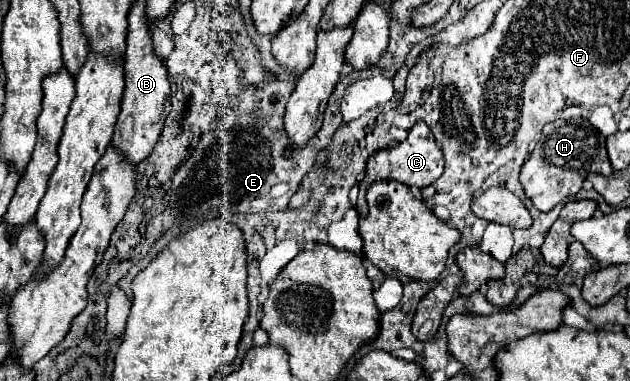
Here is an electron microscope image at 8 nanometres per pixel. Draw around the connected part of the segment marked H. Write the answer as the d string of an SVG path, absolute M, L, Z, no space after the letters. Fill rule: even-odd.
M573 117L569 121L553 121L543 127L535 151L521 167L519 181L535 209L551 211L557 203L577 195L589 173L611 175L611 161L605 151L605 139L599 131L595 131L595 127L591 127L587 119Z

